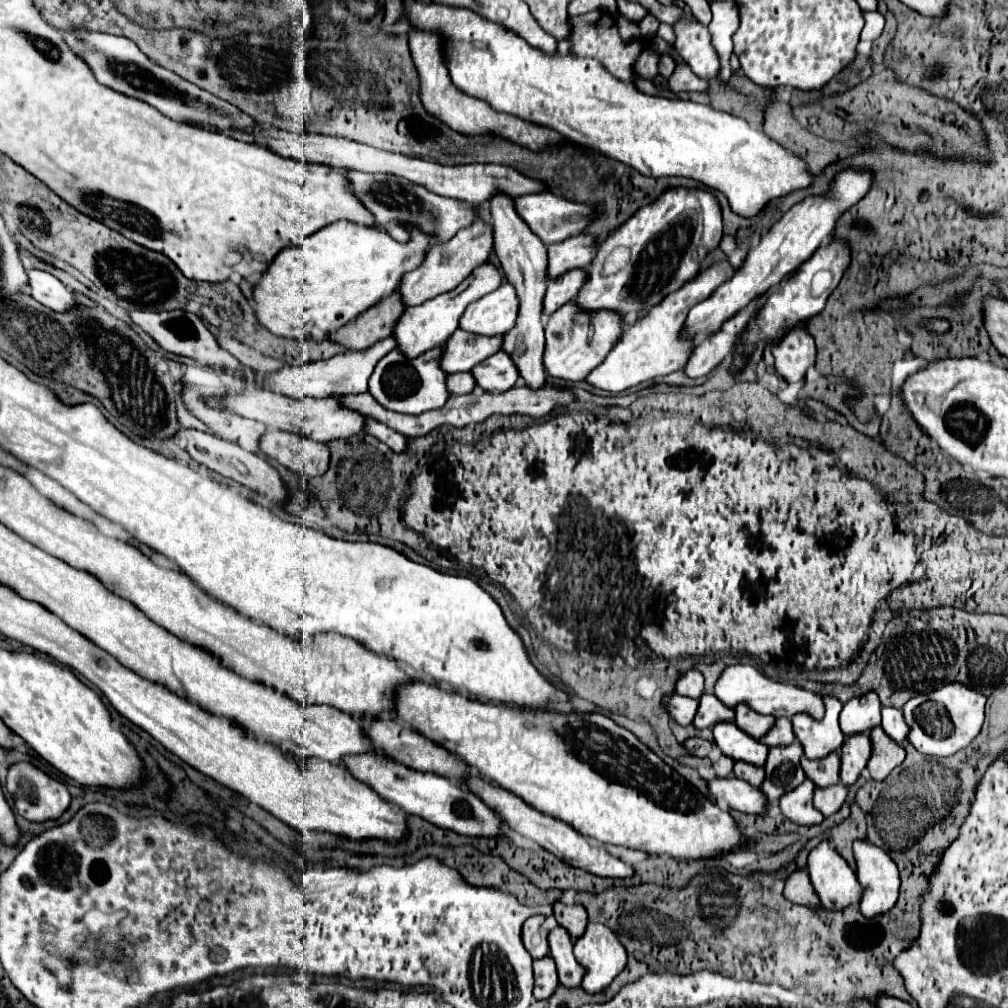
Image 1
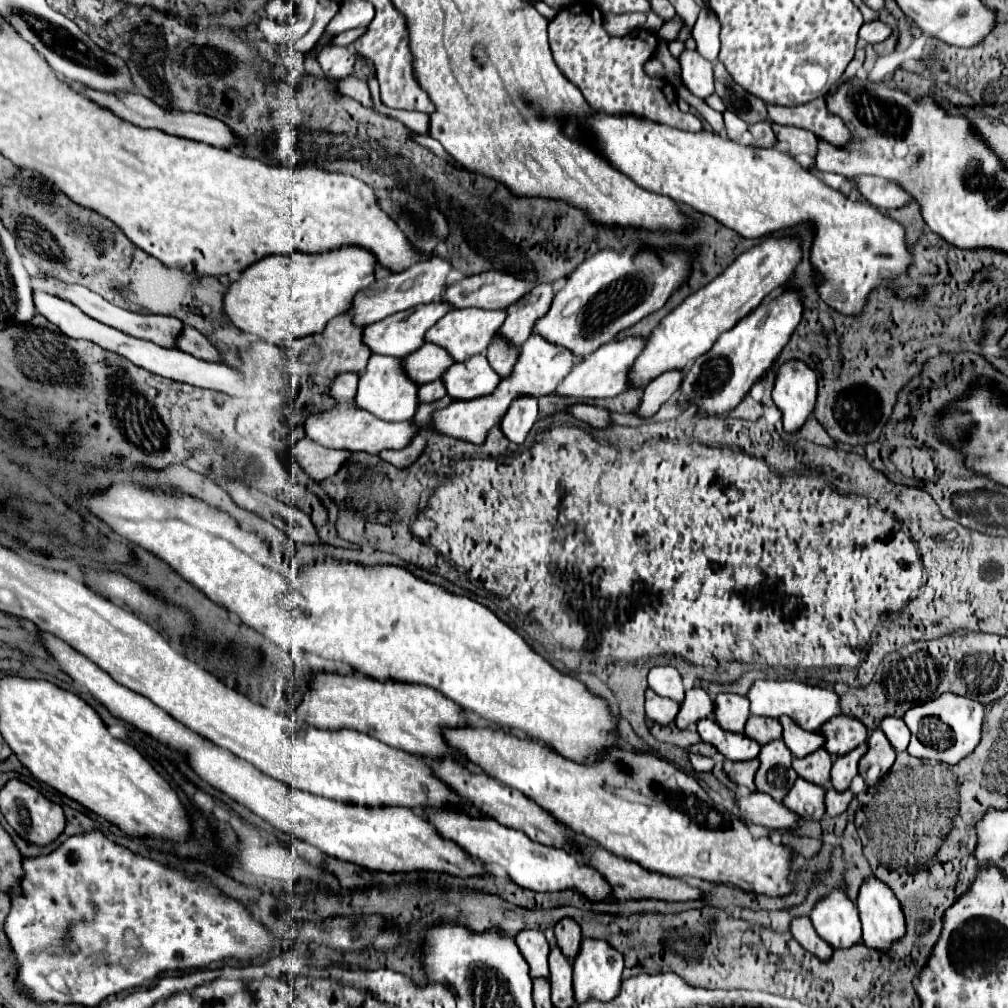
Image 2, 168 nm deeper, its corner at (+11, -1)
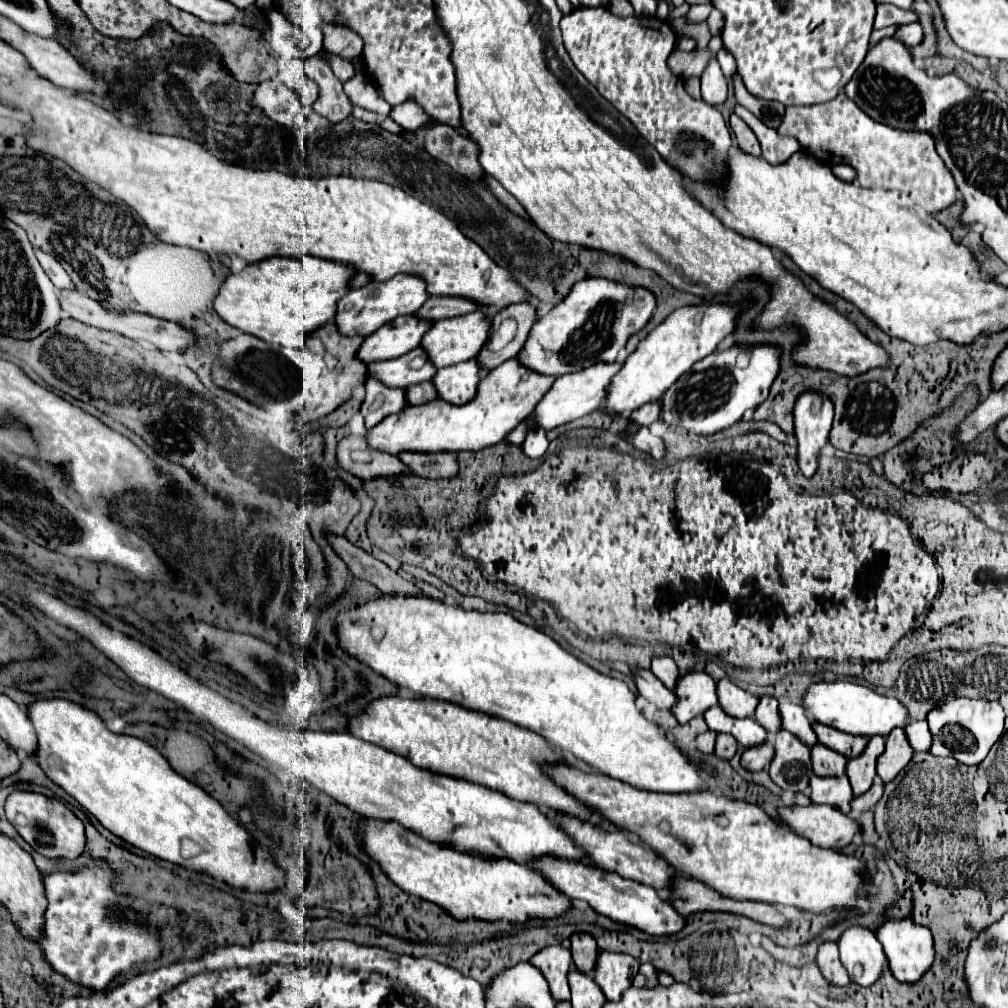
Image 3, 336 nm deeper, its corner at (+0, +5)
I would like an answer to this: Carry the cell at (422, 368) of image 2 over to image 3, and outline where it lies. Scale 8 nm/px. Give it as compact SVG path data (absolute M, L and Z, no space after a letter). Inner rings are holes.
M415 348L405 356L369 364L369 374L375 374L379 380L383 380L387 386L395 388L409 388L413 384L431 380L437 372L435 364L431 364L429 356L423 348Z

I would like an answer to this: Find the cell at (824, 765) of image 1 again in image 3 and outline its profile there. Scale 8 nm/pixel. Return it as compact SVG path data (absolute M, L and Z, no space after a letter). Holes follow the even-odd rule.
M815 744L811 748L811 764L817 776L843 776L847 758L827 746Z

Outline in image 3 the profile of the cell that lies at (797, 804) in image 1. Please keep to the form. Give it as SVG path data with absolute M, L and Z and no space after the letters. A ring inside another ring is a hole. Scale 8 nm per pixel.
M813 774L809 780L809 786L811 786L811 794L809 794L811 802L835 806L843 814L849 812L849 802L853 798L853 792L851 792L847 776L821 778Z

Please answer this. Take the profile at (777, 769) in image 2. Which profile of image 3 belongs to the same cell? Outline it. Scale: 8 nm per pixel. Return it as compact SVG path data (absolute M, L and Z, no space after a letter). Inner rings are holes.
M781 730L775 738L775 758L769 766L771 780L789 792L803 792L811 778L809 746L799 742L791 732Z

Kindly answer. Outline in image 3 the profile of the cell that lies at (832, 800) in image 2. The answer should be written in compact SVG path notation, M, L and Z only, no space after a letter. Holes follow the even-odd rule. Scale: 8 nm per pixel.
M879 782L879 784L873 784L865 794L855 796L855 798L851 800L851 814L849 814L849 816L851 816L851 818L859 818L861 812L871 810L871 808L875 806L875 802L879 802L881 794L883 794L883 784Z

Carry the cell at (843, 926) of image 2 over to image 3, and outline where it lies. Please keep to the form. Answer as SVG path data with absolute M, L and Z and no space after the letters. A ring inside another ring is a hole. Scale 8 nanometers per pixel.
M849 926L837 940L841 962L853 982L869 986L885 968L885 954L881 942L865 926Z

